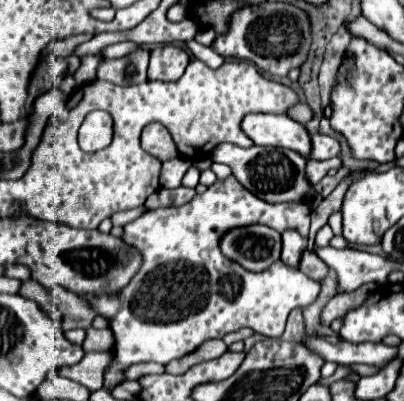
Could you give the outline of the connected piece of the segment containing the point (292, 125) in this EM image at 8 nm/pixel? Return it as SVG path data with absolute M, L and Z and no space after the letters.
M248 114L242 120L242 130L256 146L288 148L304 158L312 152L308 130L286 114Z

